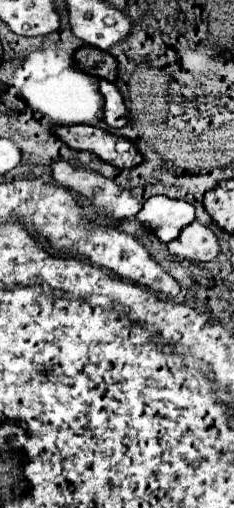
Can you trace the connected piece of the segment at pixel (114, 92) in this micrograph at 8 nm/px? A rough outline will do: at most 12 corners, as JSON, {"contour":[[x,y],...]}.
{"contour":[[100,80],[104,120],[122,128],[128,118],[118,88]]}

